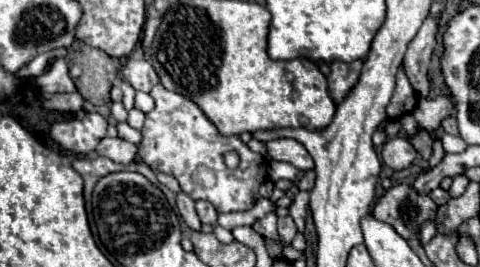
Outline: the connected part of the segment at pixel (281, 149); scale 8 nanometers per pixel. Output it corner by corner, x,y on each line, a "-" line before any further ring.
280,138
280,140
270,140
270,142
266,142
266,146
268,146
268,156
270,156
272,160
288,162
288,164
296,166
296,168
302,170
302,172
314,168
312,156
310,156
308,150
306,150
300,142
296,142
296,140

